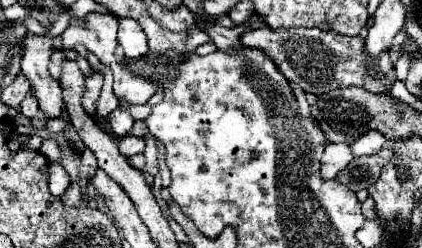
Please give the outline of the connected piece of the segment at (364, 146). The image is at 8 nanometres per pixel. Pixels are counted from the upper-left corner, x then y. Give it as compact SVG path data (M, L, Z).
M367 132L363 136L359 136L353 144L351 144L351 152L353 156L369 156L373 152L379 152L385 146L387 138L381 136L381 132Z

